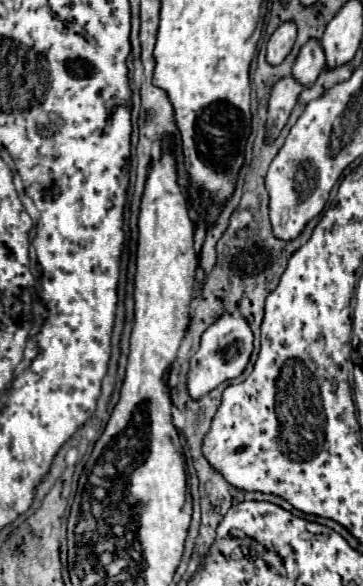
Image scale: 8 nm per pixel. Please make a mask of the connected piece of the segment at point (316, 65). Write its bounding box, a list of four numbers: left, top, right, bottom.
[292,38,326,86]

